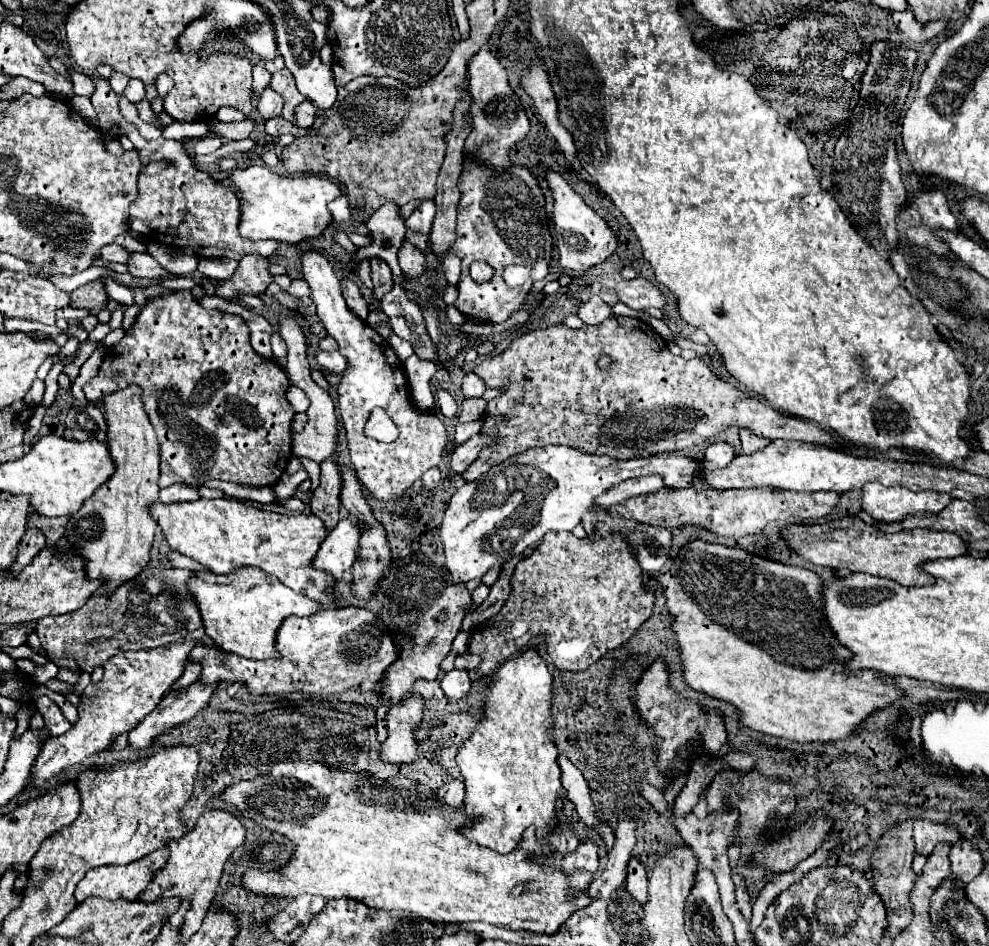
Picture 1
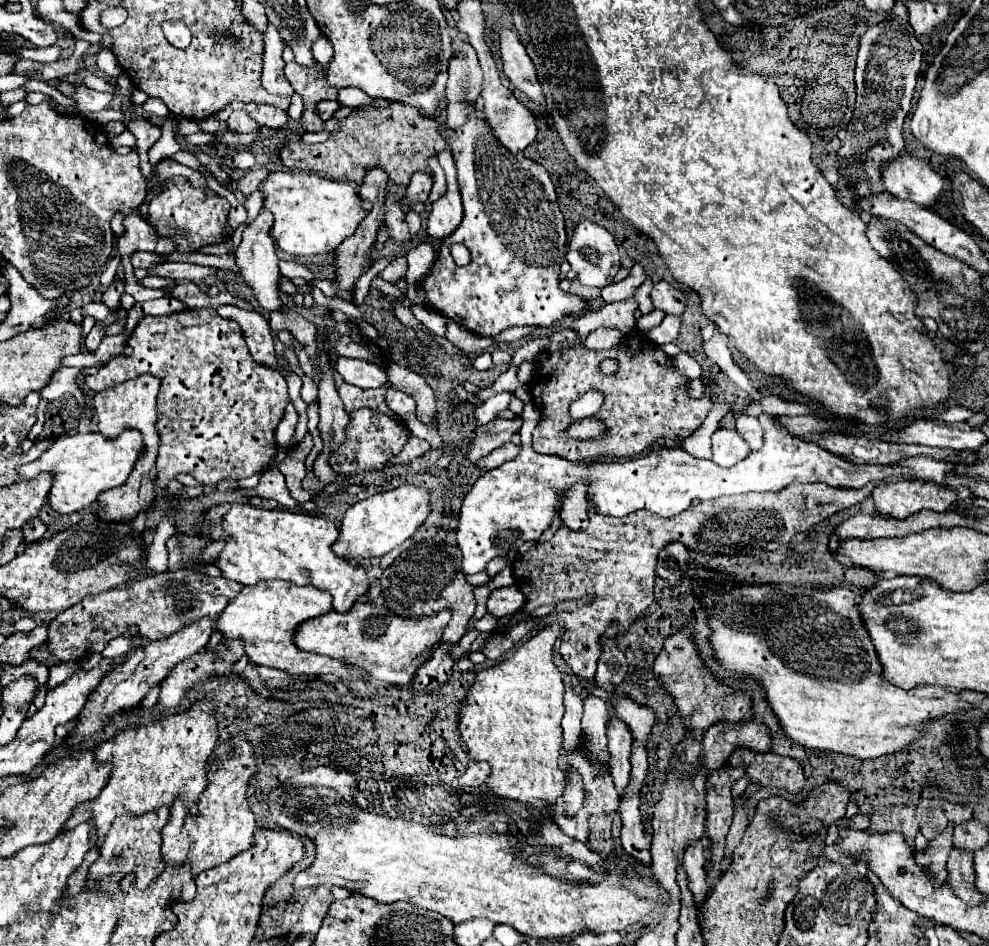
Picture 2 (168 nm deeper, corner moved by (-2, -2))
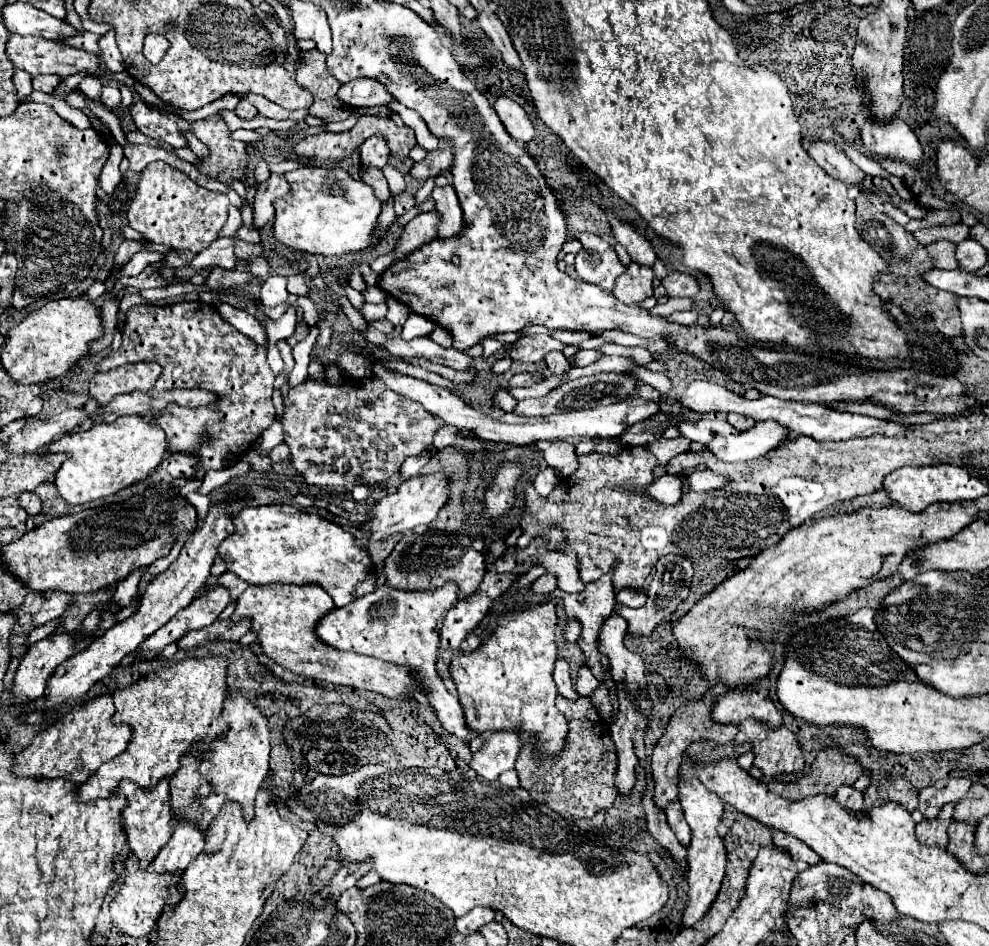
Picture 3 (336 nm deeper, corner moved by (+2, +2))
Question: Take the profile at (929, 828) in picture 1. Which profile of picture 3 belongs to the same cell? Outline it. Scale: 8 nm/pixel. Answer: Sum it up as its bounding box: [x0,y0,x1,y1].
[918,777,972,819]

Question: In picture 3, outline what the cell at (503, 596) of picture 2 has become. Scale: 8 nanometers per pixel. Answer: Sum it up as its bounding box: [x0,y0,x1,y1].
[532,573,556,593]

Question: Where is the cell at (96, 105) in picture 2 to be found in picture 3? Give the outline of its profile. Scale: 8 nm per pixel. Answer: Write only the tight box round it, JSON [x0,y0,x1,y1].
[102,85,122,107]

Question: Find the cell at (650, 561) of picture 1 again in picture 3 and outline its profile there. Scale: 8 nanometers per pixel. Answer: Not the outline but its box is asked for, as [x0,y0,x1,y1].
[614,555,692,637]

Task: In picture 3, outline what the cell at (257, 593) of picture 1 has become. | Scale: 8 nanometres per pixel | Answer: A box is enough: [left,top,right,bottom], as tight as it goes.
[230,585,420,701]

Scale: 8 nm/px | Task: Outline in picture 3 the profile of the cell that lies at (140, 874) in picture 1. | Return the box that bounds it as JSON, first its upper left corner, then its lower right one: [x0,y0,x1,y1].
[120,777,172,869]

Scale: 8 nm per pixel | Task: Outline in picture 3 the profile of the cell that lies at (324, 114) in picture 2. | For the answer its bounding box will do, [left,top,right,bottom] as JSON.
[338,79,394,107]

